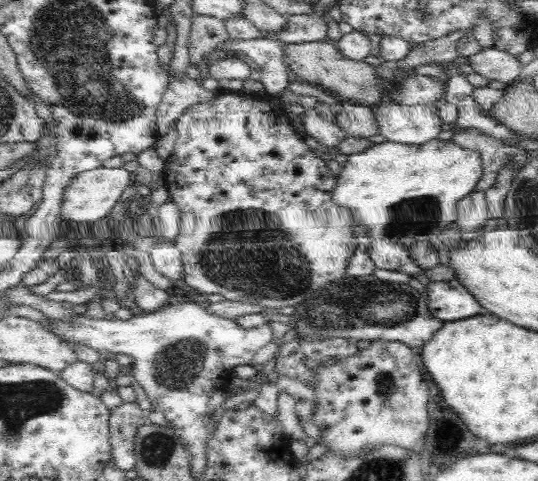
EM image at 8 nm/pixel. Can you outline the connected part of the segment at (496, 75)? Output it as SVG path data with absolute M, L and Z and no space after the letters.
M494 46L483 48L472 55L469 60L473 72L486 77L488 81L502 81L511 84L522 69L520 60L506 51L495 49Z

